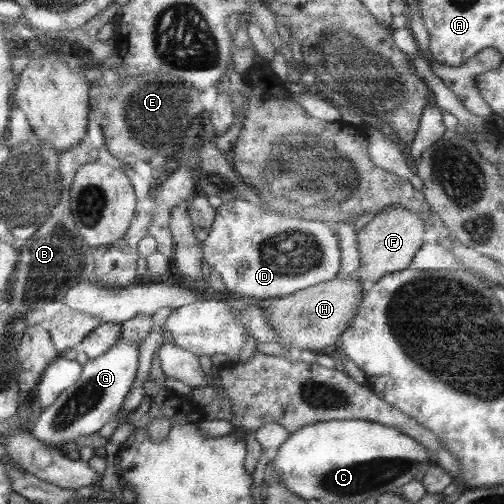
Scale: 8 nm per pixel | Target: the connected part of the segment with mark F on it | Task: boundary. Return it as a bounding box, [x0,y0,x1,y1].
[355,204,427,289]

